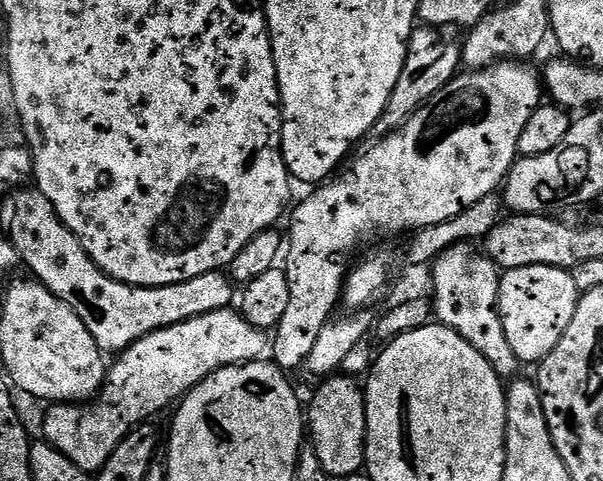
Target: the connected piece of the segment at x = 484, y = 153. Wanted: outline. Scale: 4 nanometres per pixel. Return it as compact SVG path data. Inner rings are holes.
M510 60L508 62L496 62L493 66L488 66L485 70L471 70L468 72L458 73L457 77L450 80L443 89L425 106L421 106L415 113L405 121L404 126L399 130L393 131L392 134L384 135L362 158L354 157L352 159L353 167L346 172L342 178L334 177L324 184L318 185L317 190L310 196L306 202L301 202L292 207L291 218L293 214L293 223L289 226L289 238L287 234L287 249L283 254L283 269L287 280L289 281L289 291L291 296L287 299L287 312L283 312L283 320L275 328L275 333L271 338L271 358L277 363L277 367L286 372L301 370L305 365L311 352L314 351L315 342L324 326L334 317L333 309L336 308L337 302L342 301L345 280L347 277L347 267L350 265L349 258L345 254L352 252L356 246L361 246L364 242L372 240L376 234L401 234L404 230L416 232L423 230L431 225L443 224L444 221L450 221L453 217L459 216L465 209L471 208L473 204L480 202L488 194L496 194L502 189L505 177L509 175L509 170L517 161L519 155L519 136L523 136L523 128L527 128L527 120L531 120L533 113L543 104L543 78L540 73L537 74L521 60Z

